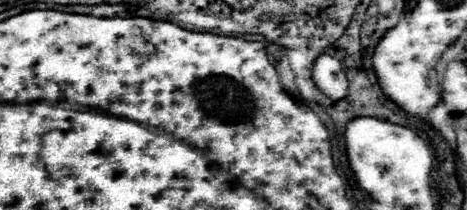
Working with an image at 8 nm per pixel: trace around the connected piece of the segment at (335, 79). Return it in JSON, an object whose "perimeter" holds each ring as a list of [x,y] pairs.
{"perimeter":[[[326,53],[320,55],[312,67],[312,79],[324,95],[338,97],[338,100],[346,97],[348,79],[346,79],[344,69],[336,57],[326,55]]]}

